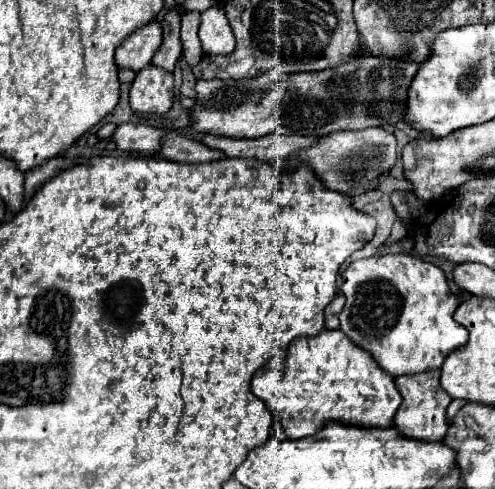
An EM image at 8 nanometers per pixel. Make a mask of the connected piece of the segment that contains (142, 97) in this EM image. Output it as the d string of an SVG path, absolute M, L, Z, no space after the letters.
M154 64L142 68L130 88L130 108L134 112L166 114L172 108L174 76Z

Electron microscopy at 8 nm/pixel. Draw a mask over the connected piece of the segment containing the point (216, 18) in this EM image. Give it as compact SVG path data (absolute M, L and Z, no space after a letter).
M214 4L202 12L200 42L206 54L230 54L234 50L234 34L222 4Z

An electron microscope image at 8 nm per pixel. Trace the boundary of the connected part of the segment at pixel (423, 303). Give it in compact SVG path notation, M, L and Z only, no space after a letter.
M384 254L352 262L342 272L342 294L346 296L346 304L340 312L340 330L356 346L370 352L378 366L394 378L440 368L446 356L468 340L468 330L452 318L458 298L450 292L444 272L412 254Z

